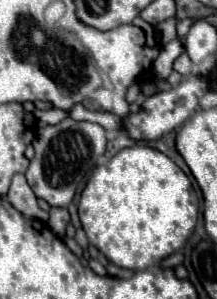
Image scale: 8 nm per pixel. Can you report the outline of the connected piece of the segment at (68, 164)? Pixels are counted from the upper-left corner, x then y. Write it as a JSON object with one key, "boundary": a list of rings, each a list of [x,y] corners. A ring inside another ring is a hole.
{"boundary":[[[71,117],[59,125],[39,129],[39,135],[33,141],[35,157],[31,159],[31,165],[25,173],[27,183],[39,199],[45,199],[53,207],[67,207],[77,191],[77,185],[85,177],[85,169],[91,173],[91,169],[97,165],[97,157],[105,153],[105,143],[105,129],[101,125],[73,121]]]}

